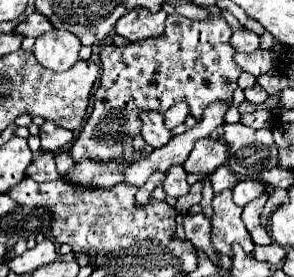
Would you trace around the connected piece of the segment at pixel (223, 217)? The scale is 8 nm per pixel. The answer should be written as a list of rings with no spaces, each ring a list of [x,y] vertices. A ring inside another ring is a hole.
[[[232,189],[220,191],[212,199],[214,215],[212,215],[212,247],[218,253],[232,255],[232,243],[240,243],[245,253],[254,257],[255,244],[252,237],[248,237],[248,229],[242,223],[242,207],[232,201]]]

